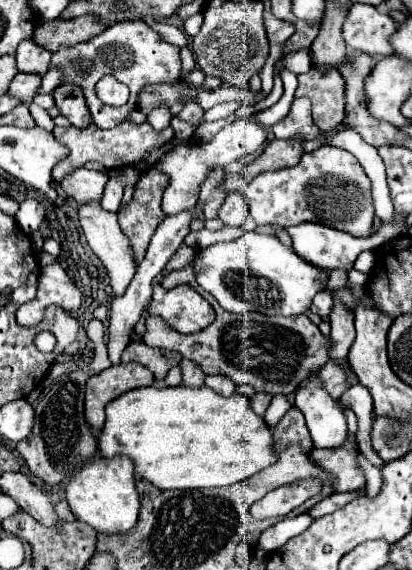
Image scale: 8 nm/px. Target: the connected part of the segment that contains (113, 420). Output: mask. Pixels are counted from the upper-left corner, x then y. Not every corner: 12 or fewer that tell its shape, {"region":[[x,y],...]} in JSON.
{"region":[[139,387],[107,405],[101,457],[157,489],[275,463],[241,393]]}

